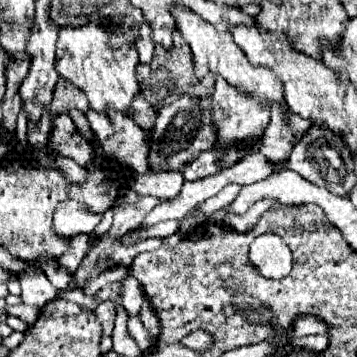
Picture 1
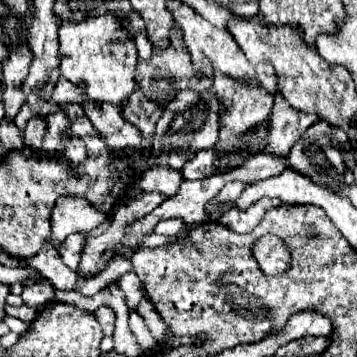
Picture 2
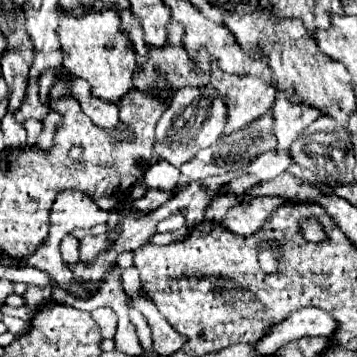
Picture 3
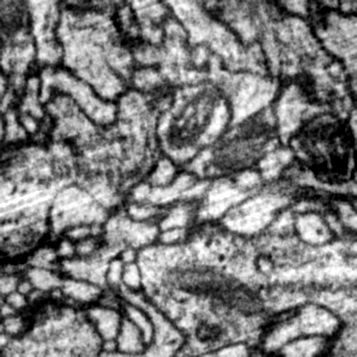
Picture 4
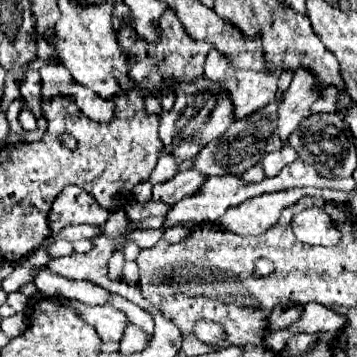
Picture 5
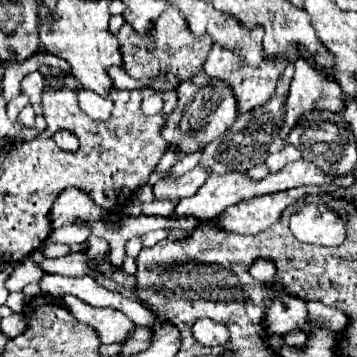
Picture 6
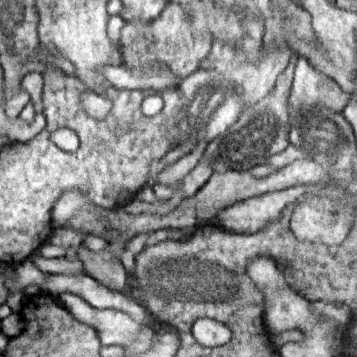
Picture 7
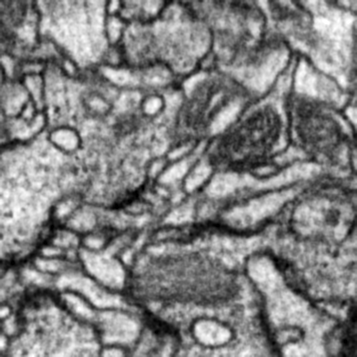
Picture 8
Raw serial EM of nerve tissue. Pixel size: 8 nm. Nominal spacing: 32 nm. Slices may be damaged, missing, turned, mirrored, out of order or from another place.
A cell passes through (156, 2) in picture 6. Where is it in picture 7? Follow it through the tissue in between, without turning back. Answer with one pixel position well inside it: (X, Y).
(139, 4)

